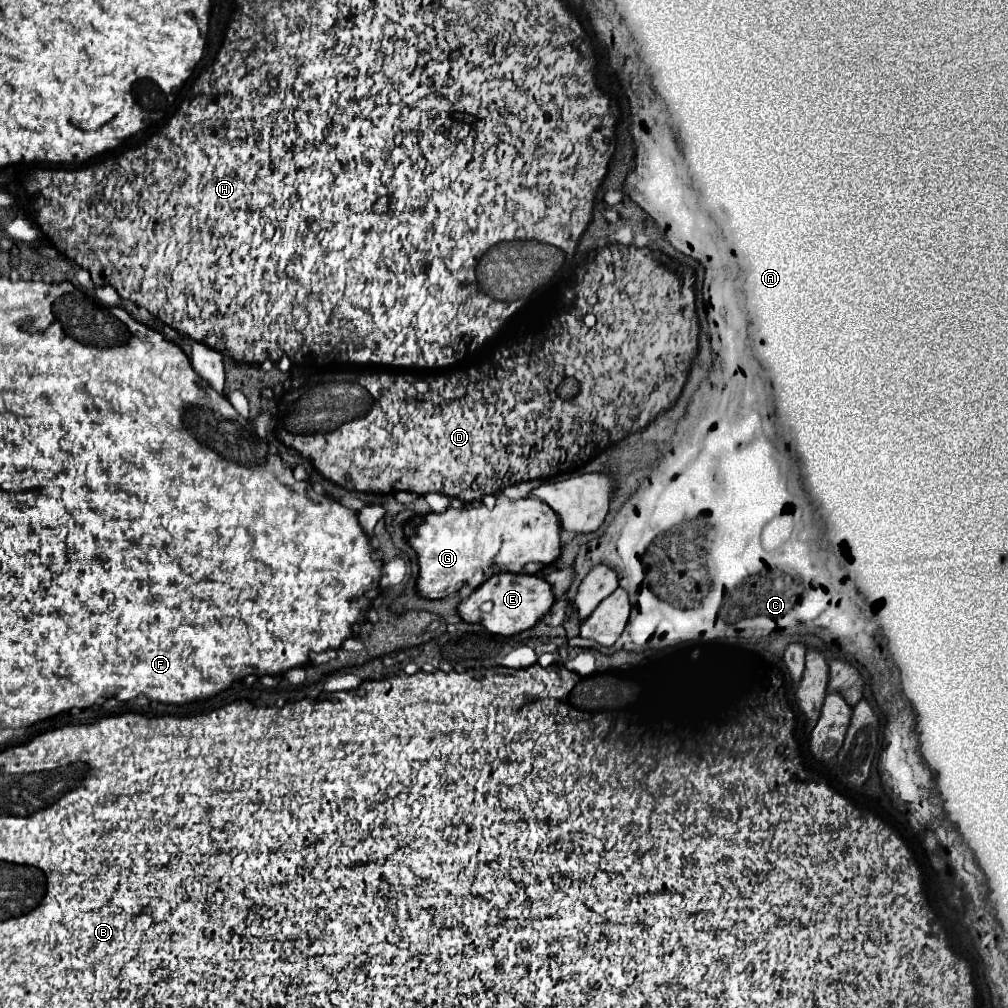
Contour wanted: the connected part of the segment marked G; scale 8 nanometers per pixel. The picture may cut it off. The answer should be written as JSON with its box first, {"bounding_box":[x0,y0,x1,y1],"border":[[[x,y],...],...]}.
{"bounding_box":[408,495,560,599],"border":[[[496,495],[494,507],[446,509],[444,513],[422,515],[408,543],[416,551],[420,575],[416,591],[424,599],[442,599],[460,591],[464,585],[476,589],[498,571],[510,573],[540,573],[560,555],[558,517],[550,507],[536,507],[536,501],[526,497],[510,501]]]}

